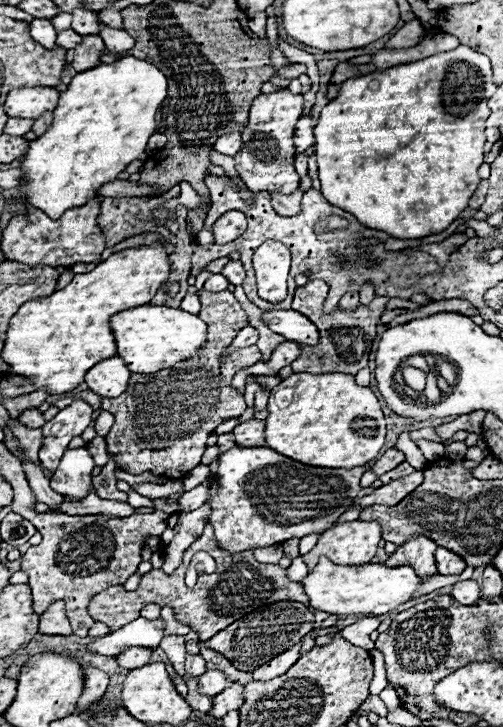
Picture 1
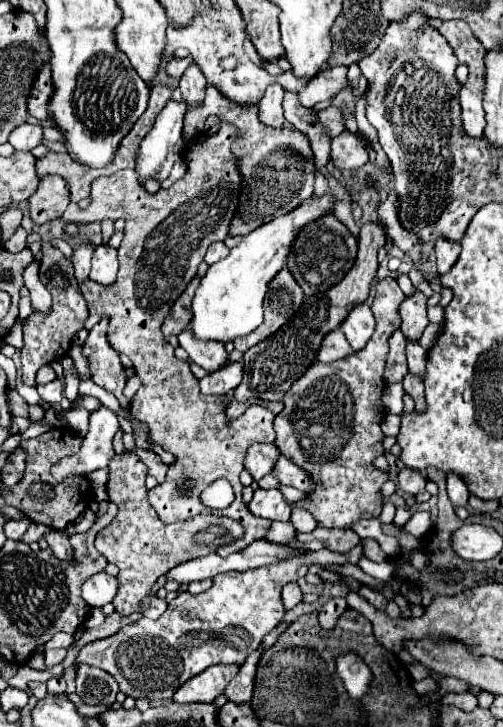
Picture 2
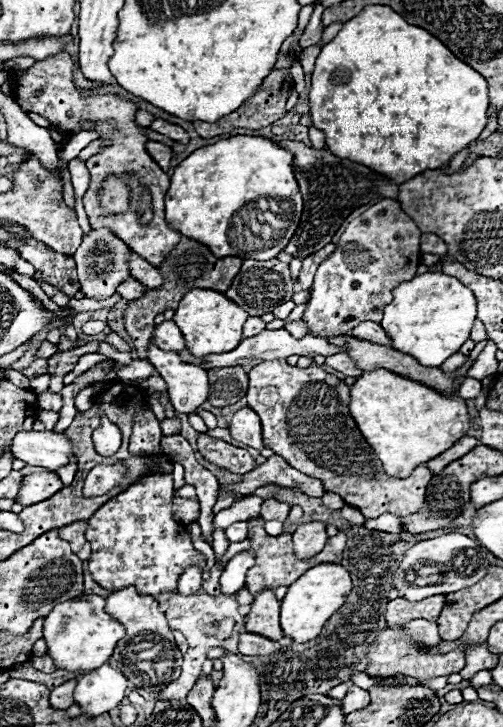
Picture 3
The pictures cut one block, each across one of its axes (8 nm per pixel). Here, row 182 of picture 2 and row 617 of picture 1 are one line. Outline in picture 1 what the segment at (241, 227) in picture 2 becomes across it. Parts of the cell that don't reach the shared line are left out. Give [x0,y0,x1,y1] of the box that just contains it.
[204,600,314,672]

